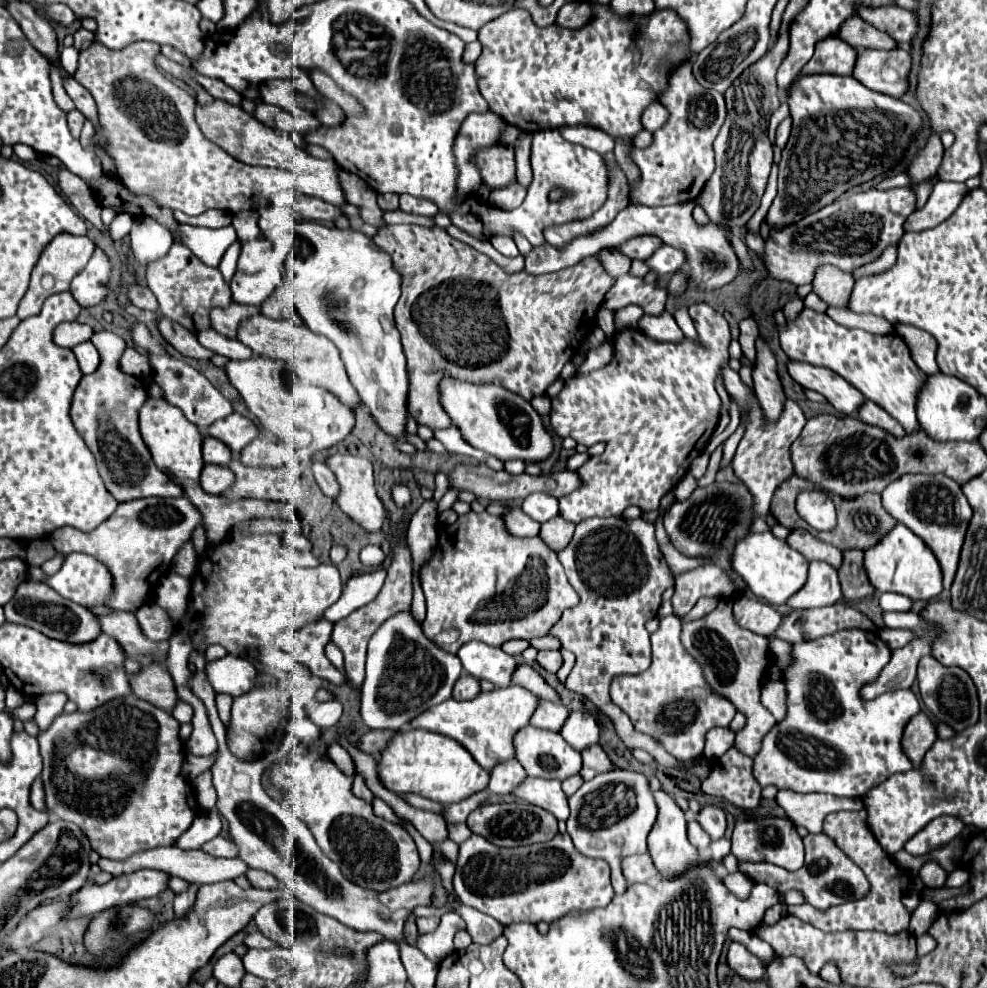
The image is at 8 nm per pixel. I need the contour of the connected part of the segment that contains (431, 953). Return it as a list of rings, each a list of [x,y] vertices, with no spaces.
[[[445,913],[437,931],[419,935],[417,947],[433,963],[441,963],[449,953],[453,953],[453,937],[459,929],[467,929],[465,921],[457,913]]]

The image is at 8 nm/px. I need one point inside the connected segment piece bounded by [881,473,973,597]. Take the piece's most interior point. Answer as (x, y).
(933, 506)

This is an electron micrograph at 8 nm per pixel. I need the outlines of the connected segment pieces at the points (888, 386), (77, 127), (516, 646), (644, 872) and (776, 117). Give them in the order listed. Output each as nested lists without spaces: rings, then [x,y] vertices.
[[[803,309],[797,319],[777,325],[779,343],[791,361],[803,361],[835,371],[867,399],[883,407],[893,419],[897,419],[907,433],[919,429],[915,417],[915,399],[923,387],[927,375],[913,363],[905,341],[897,333],[873,335],[863,329],[847,329],[835,323],[827,313]]]
[[[73,109],[73,111],[67,113],[67,123],[69,123],[69,129],[71,129],[71,135],[73,135],[73,137],[79,137],[79,135],[81,135],[83,121],[85,121],[85,117],[81,115],[81,111]]]
[[[513,639],[513,641],[501,645],[501,649],[503,649],[505,653],[513,655],[513,657],[519,657],[527,647],[529,647],[529,643],[527,643],[527,641],[521,641],[521,639]]]
[[[647,853],[625,857],[621,861],[621,871],[623,871],[629,885],[631,883],[649,883],[651,879],[655,879],[659,875]]]
[[[782,102],[779,109],[772,113],[769,120],[769,129],[767,129],[767,133],[772,146],[775,144],[775,133],[777,127],[787,116],[789,116],[789,107],[786,102]]]

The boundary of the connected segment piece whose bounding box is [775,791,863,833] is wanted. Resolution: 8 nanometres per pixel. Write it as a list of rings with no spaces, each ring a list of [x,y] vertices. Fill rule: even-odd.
[[[777,791],[775,801],[795,825],[805,827],[809,833],[821,833],[823,819],[831,811],[863,809],[861,799],[841,799],[823,793],[799,795],[793,791]]]

